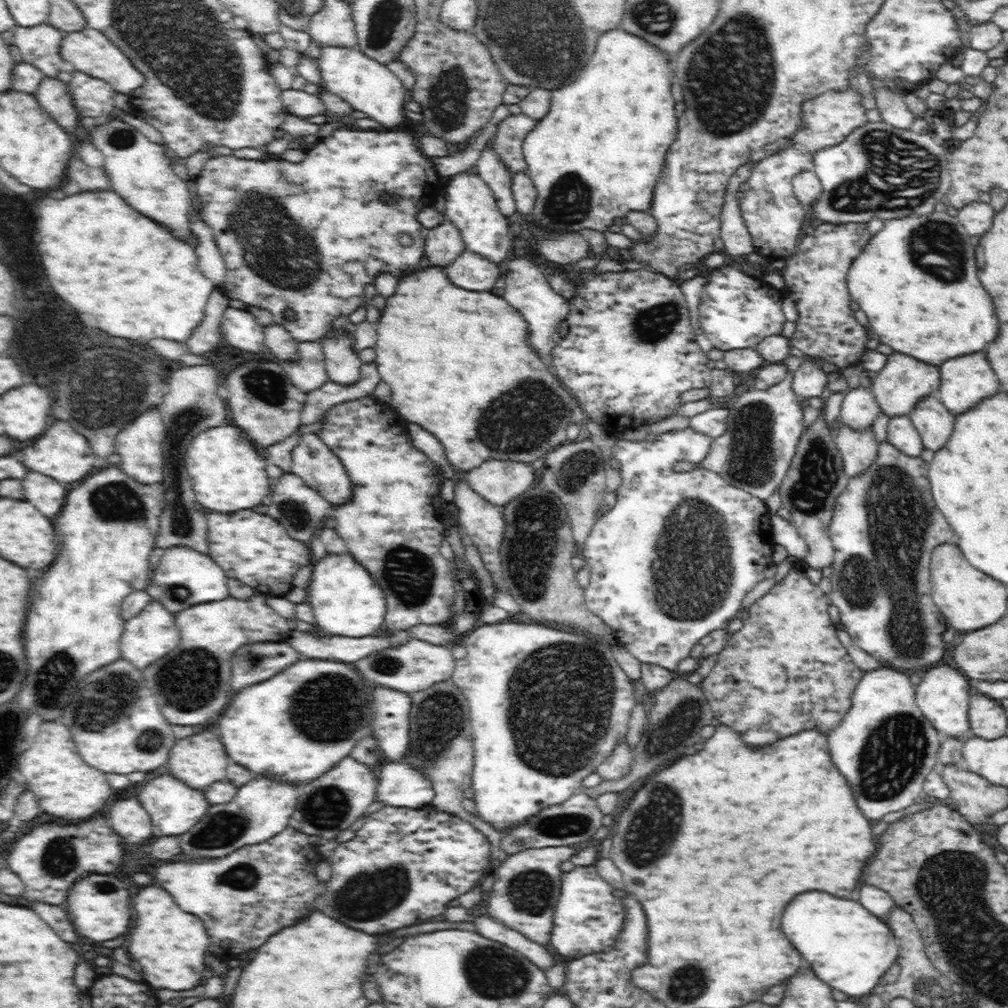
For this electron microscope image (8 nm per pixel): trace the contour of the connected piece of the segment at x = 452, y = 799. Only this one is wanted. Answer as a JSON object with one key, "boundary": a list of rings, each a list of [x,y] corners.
{"boundary":[[[442,681],[421,691],[412,692],[412,714],[408,741],[410,754],[400,762],[407,763],[427,778],[435,790],[434,806],[446,813],[456,815],[470,822],[480,830],[492,844],[492,873],[482,882],[484,890],[490,890],[496,875],[494,868],[508,855],[499,847],[500,832],[492,832],[488,824],[480,824],[475,814],[470,814],[462,808],[464,792],[471,786],[473,772],[473,730],[469,719],[468,699],[464,693],[450,681]]]}

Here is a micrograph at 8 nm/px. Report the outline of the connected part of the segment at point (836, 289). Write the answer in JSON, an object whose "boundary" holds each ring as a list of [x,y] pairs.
{"boundary":[[[821,223],[813,234],[802,236],[793,255],[784,258],[785,267],[779,273],[785,280],[785,296],[795,302],[799,312],[790,345],[802,350],[804,355],[815,357],[820,354],[840,368],[860,360],[860,352],[864,352],[864,344],[873,333],[866,332],[862,324],[858,332],[858,322],[850,309],[852,300],[847,287],[847,272],[871,236],[866,223]]]}

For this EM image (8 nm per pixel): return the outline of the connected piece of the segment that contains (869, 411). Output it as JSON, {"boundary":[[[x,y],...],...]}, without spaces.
{"boundary":[[[859,385],[848,388],[842,398],[839,416],[841,423],[861,429],[872,426],[874,417],[880,412],[881,406],[877,403],[876,395],[870,387]]]}

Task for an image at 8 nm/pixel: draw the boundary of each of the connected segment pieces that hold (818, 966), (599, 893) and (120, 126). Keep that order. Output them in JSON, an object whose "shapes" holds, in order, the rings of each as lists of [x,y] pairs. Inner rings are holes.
{"shapes":[[[[808,892],[804,896],[796,896],[796,900],[788,904],[788,912],[782,916],[782,930],[798,953],[808,960],[810,969],[821,982],[854,997],[868,994],[872,988],[874,990],[879,986],[880,977],[897,962],[899,954],[899,941],[884,919],[868,911],[859,900],[832,900],[832,896],[824,896],[824,892]]],[[[593,864],[588,866],[575,865],[570,871],[561,872],[561,891],[554,909],[554,930],[552,930],[552,948],[554,948],[558,954],[562,954],[562,956],[572,956],[572,958],[576,959],[578,957],[588,956],[590,953],[604,953],[612,950],[612,948],[616,946],[618,933],[621,932],[621,928],[624,925],[625,908],[623,904],[621,904],[622,898],[614,894],[615,890],[617,890],[617,888],[608,883],[608,881],[606,881],[606,879],[604,879],[604,877],[602,877],[602,875],[600,875],[600,873],[596,870],[596,867]]],[[[116,117],[95,126],[92,132],[87,132],[86,141],[104,155],[103,169],[108,175],[110,188],[116,194],[138,212],[166,224],[175,235],[185,238],[180,240],[192,243],[195,248],[194,233],[188,222],[188,215],[194,212],[190,192],[184,180],[170,166],[169,153],[165,146],[152,142],[140,130]]]]}

